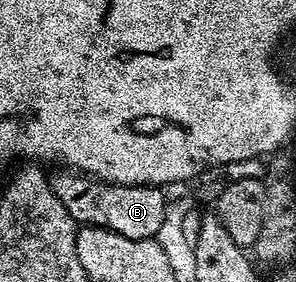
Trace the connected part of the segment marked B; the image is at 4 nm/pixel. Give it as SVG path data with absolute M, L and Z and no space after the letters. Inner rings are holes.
M69 177L55 183L65 202L67 213L81 227L102 227L132 239L156 239L159 225L163 225L167 206L166 192L159 187L117 187L88 177Z

